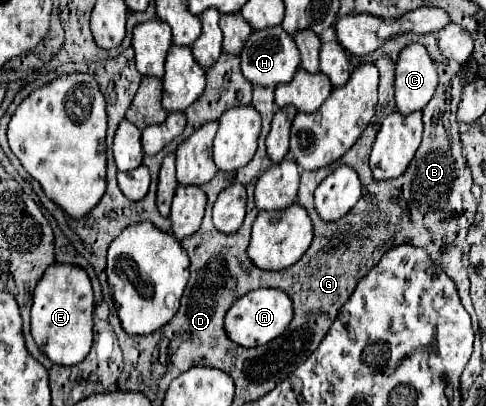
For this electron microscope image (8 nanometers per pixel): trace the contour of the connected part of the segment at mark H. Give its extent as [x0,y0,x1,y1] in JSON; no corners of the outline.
[240,25,300,87]

